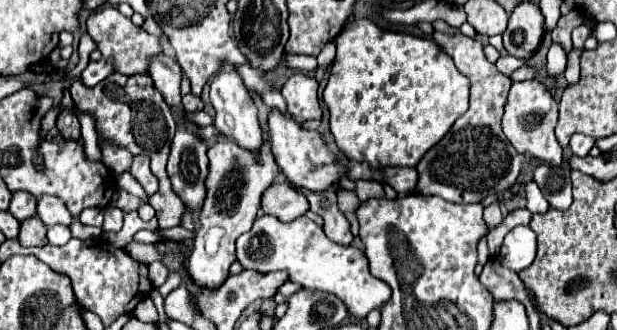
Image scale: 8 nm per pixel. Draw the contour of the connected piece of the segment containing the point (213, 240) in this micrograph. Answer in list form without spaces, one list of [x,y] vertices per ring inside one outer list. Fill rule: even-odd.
[[[219,135],[217,141],[207,151],[209,173],[205,179],[207,195],[199,211],[199,231],[195,235],[195,245],[187,263],[187,277],[205,289],[217,289],[229,277],[229,267],[235,257],[235,241],[239,235],[247,233],[257,217],[259,201],[263,191],[281,173],[275,157],[271,153],[269,135],[263,135],[263,145],[257,153],[243,149],[237,141]]]

